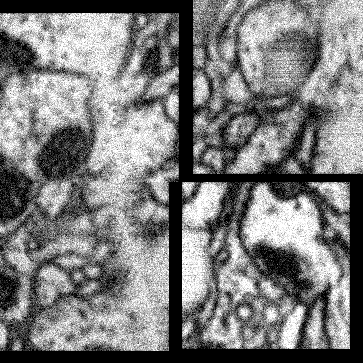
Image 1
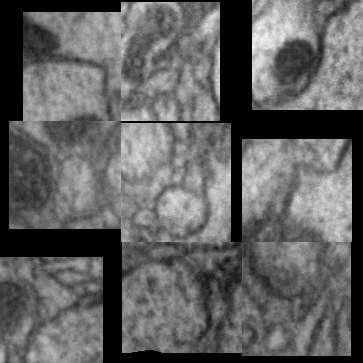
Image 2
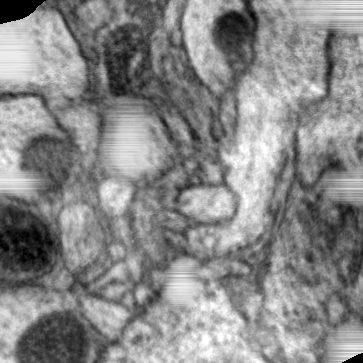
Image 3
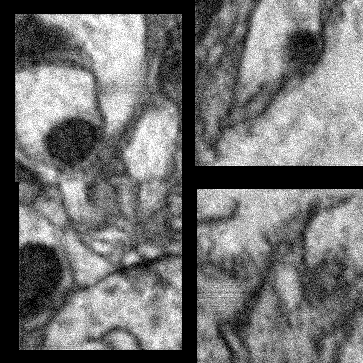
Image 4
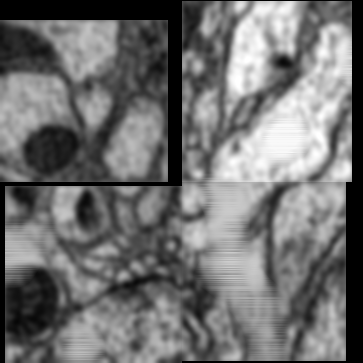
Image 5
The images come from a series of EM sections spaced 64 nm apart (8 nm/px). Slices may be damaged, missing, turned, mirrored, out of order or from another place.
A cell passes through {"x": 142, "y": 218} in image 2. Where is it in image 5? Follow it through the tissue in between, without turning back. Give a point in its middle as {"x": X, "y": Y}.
{"x": 178, "y": 225}

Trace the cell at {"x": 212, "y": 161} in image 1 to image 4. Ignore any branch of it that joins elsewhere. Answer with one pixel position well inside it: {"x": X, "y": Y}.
{"x": 203, "y": 151}

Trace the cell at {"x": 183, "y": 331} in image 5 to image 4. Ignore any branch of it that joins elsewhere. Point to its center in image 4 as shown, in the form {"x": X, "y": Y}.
{"x": 174, "y": 310}

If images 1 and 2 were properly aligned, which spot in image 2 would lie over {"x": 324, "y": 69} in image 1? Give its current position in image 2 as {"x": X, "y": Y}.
{"x": 326, "y": 79}

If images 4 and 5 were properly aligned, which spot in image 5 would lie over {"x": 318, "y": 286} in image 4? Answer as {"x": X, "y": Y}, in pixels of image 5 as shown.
{"x": 283, "y": 269}

